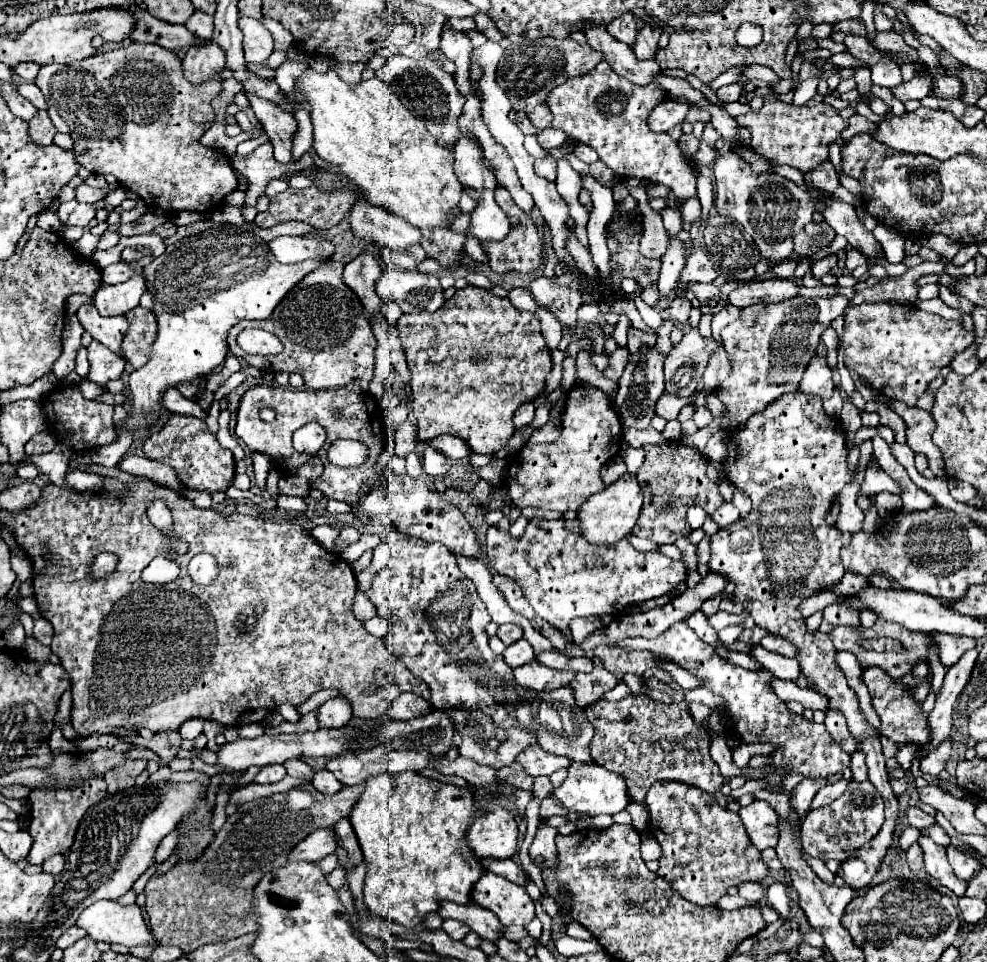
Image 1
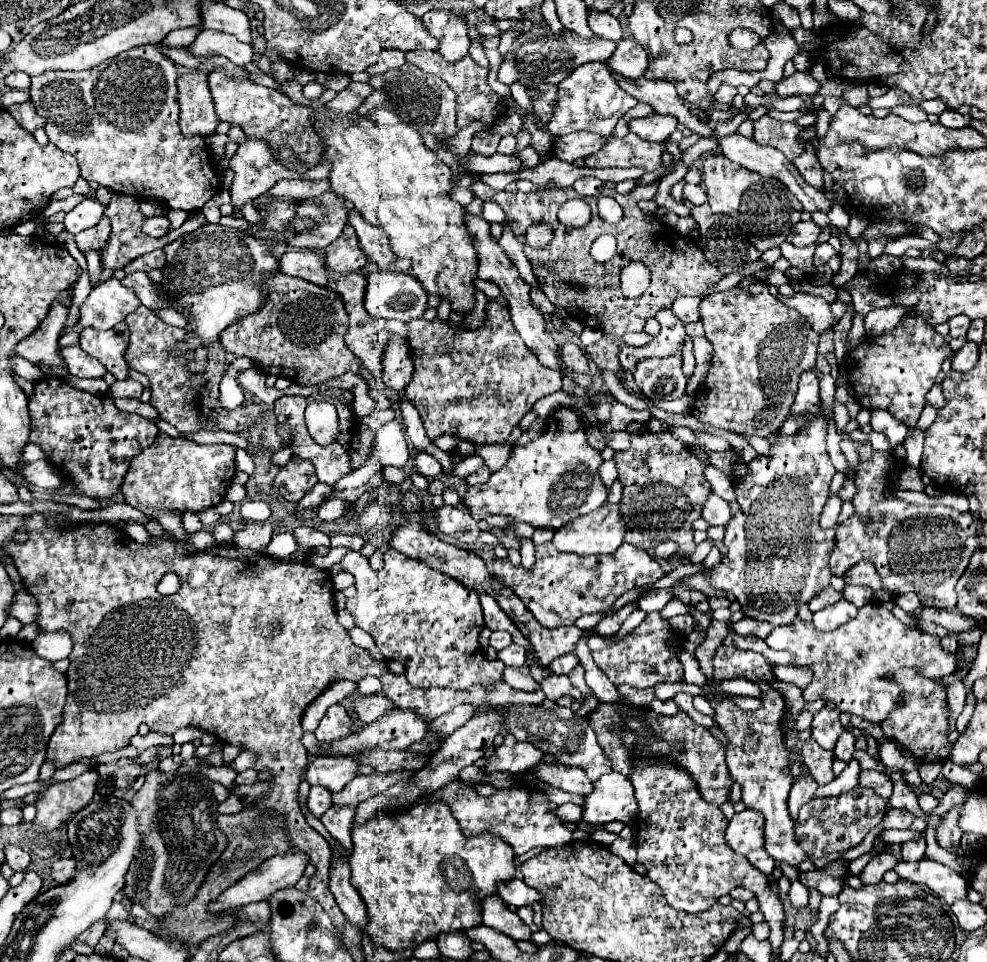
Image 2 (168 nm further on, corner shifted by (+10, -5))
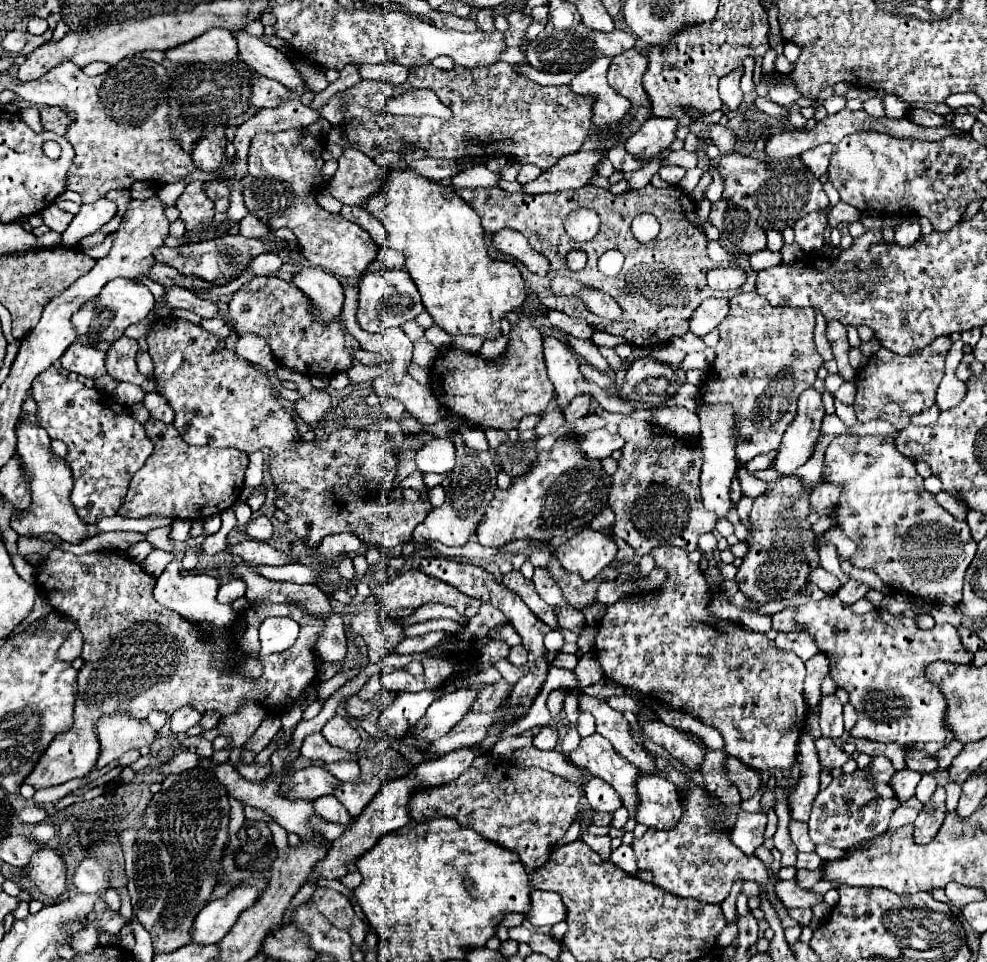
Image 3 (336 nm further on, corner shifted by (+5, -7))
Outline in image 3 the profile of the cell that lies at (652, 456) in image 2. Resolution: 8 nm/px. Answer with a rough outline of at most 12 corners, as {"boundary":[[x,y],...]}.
{"boundary":[[619,423],[613,533],[637,557],[695,551],[701,503],[701,445]]}

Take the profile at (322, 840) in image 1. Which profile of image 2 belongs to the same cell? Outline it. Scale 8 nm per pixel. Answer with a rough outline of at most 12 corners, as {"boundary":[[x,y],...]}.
{"boundary":[[306,853],[270,857],[220,893],[208,913],[268,901],[304,875]]}

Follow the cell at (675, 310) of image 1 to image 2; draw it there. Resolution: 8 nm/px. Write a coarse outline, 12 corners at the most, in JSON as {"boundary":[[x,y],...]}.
{"boundary":[[680,297],[672,313],[684,323],[700,321],[700,297]]}

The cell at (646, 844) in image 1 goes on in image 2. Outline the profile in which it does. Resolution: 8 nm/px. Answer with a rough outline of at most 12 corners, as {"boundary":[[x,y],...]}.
{"boundary":[[616,839],[608,849],[628,865],[636,863],[636,847],[630,841]]}

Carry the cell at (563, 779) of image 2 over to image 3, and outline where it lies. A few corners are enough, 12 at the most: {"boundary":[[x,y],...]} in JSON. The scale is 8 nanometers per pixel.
{"boundary":[[591,777],[583,793],[595,811],[621,807],[619,795],[603,779]]}

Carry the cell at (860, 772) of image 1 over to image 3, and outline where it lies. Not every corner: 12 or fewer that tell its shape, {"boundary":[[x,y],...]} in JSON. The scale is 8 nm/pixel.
{"boundary":[[901,769],[889,785],[903,803],[915,795],[921,773]]}

